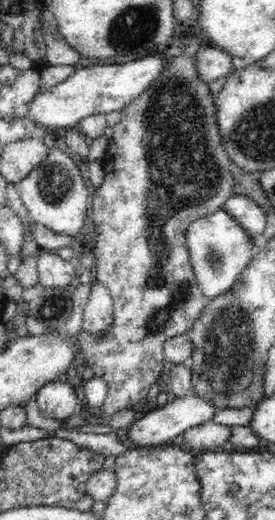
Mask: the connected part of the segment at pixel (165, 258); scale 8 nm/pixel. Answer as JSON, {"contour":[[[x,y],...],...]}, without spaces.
{"contour":[[[186,38],[185,50],[177,56],[168,57],[168,65],[166,69],[162,71],[162,75],[158,75],[158,79],[148,87],[147,91],[144,91],[142,95],[130,101],[126,107],[121,109],[121,117],[113,125],[113,134],[110,138],[110,145],[106,150],[106,155],[102,158],[102,167],[105,172],[105,176],[102,184],[97,187],[92,196],[92,219],[95,225],[95,238],[97,243],[94,247],[94,254],[96,255],[95,264],[93,268],[93,274],[98,282],[104,284],[109,290],[110,296],[113,300],[113,311],[114,311],[114,325],[110,327],[108,335],[101,339],[101,337],[88,336],[88,334],[81,330],[78,335],[77,347],[80,348],[82,358],[84,358],[84,364],[90,364],[90,367],[94,371],[94,378],[102,378],[108,384],[108,395],[106,401],[101,405],[102,417],[98,421],[98,425],[106,426],[109,424],[111,415],[114,415],[116,411],[128,407],[142,407],[146,403],[146,394],[154,383],[161,378],[161,371],[164,365],[164,349],[163,345],[166,339],[175,337],[191,331],[195,325],[198,317],[202,315],[202,310],[208,307],[210,299],[206,298],[195,278],[193,267],[189,258],[189,251],[187,248],[187,241],[185,238],[185,231],[189,223],[214,213],[217,209],[223,207],[223,203],[234,195],[233,193],[233,178],[230,172],[230,165],[232,164],[228,154],[226,153],[224,144],[221,142],[219,136],[218,124],[215,120],[215,99],[218,94],[210,94],[208,84],[202,81],[197,74],[195,55],[200,49],[198,38]]]}

